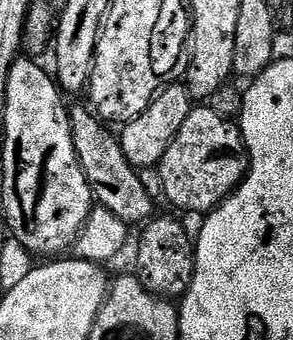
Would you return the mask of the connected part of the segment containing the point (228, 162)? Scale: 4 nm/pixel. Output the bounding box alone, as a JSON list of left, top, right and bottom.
[161,107,249,214]

